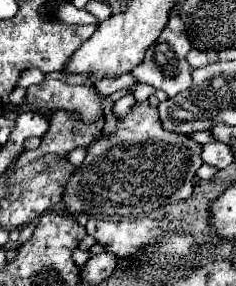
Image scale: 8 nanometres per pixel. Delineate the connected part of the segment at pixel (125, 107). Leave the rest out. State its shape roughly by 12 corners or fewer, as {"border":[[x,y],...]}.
{"border":[[133,93],[125,97],[115,103],[113,113],[125,115],[133,103]]}

